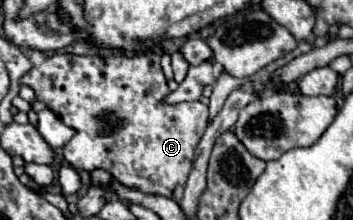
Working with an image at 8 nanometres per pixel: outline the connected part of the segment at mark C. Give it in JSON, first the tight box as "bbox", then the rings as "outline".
{"bbox":[20,52,208,202],"outline":[[[154,52],[140,56],[76,56],[76,54],[52,54],[40,66],[34,66],[20,80],[30,86],[40,102],[44,102],[68,128],[74,128],[76,134],[64,144],[64,158],[74,170],[92,172],[94,168],[104,168],[116,180],[130,188],[138,188],[148,194],[170,196],[180,202],[194,150],[202,132],[208,126],[208,106],[202,102],[164,102],[170,94],[160,56]]]}

